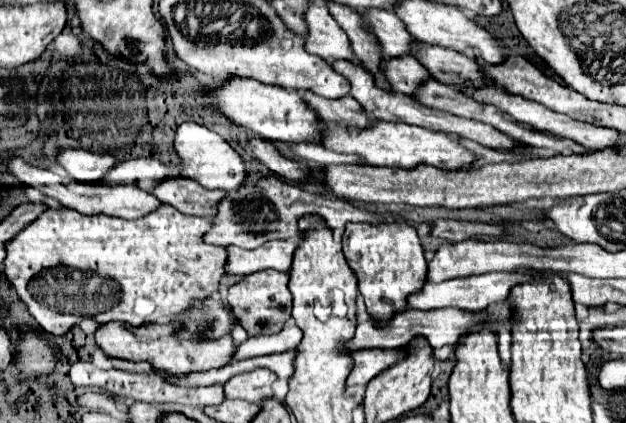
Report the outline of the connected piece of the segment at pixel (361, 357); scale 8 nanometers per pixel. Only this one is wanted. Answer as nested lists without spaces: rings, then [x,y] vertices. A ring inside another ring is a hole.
[[[367,348],[367,350],[357,350],[353,354],[355,366],[353,374],[349,374],[349,386],[361,384],[365,386],[369,380],[373,380],[377,374],[383,370],[395,366],[405,358],[403,348],[393,348],[393,350],[383,350],[383,348]]]

